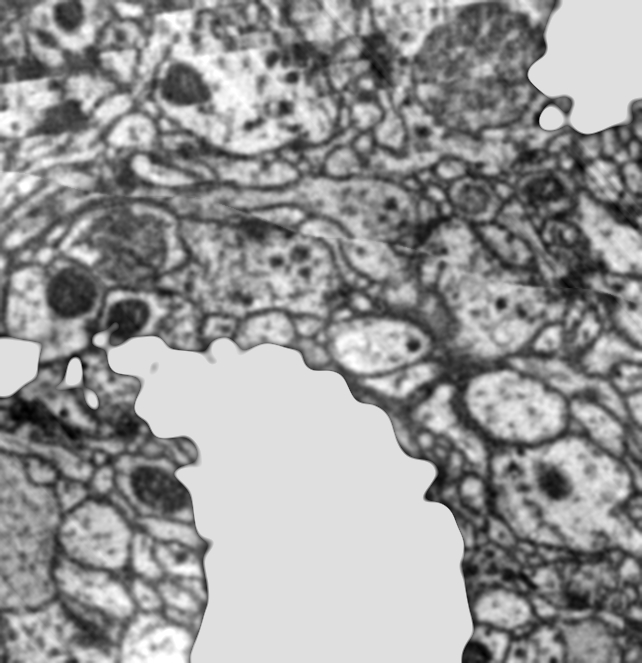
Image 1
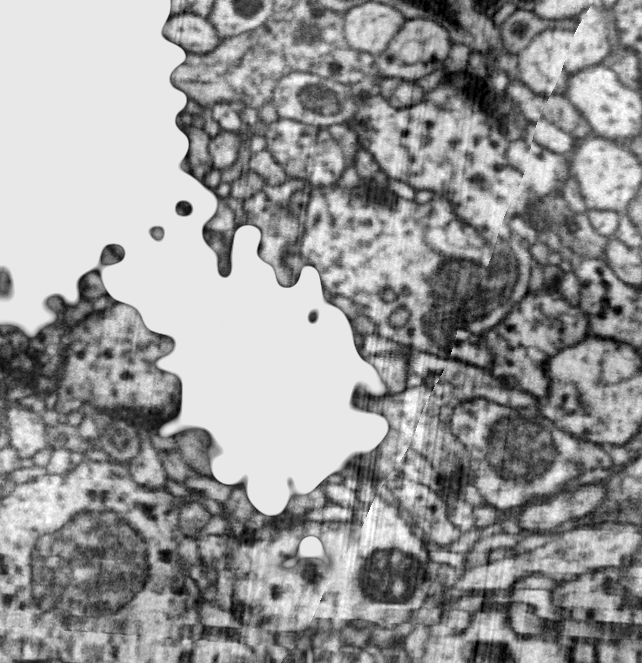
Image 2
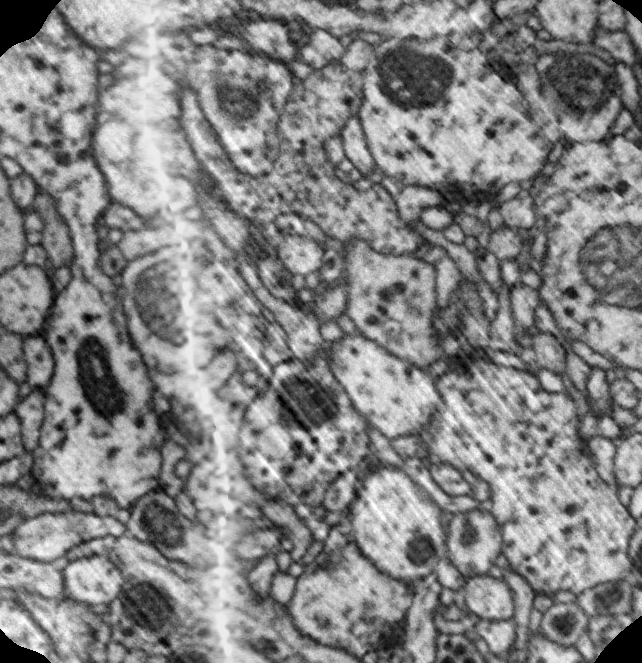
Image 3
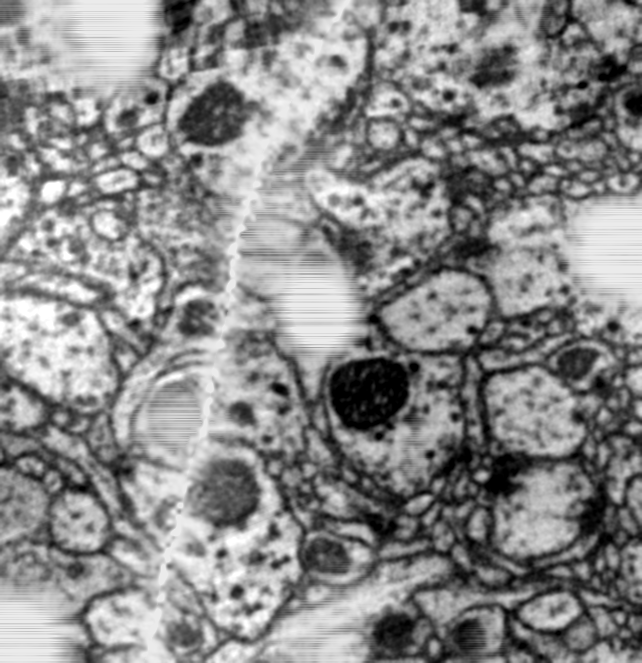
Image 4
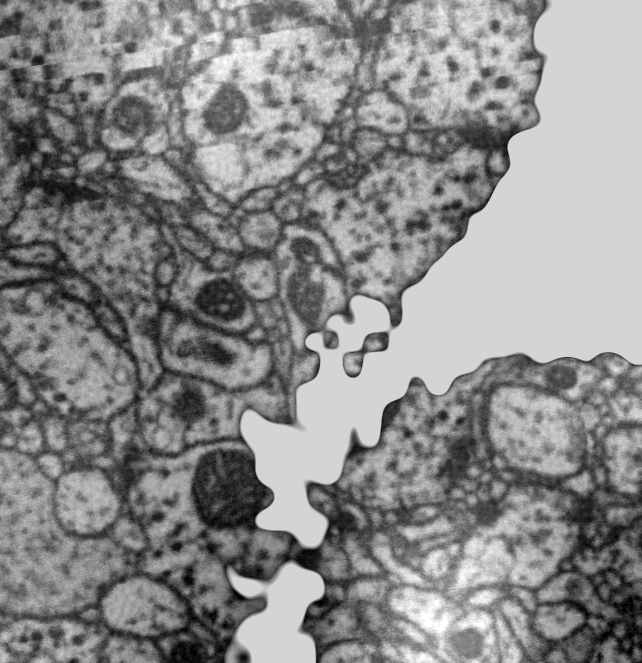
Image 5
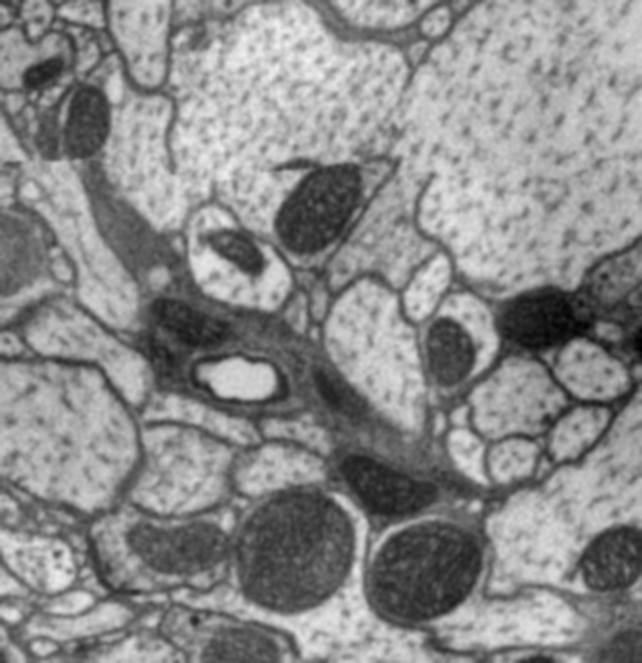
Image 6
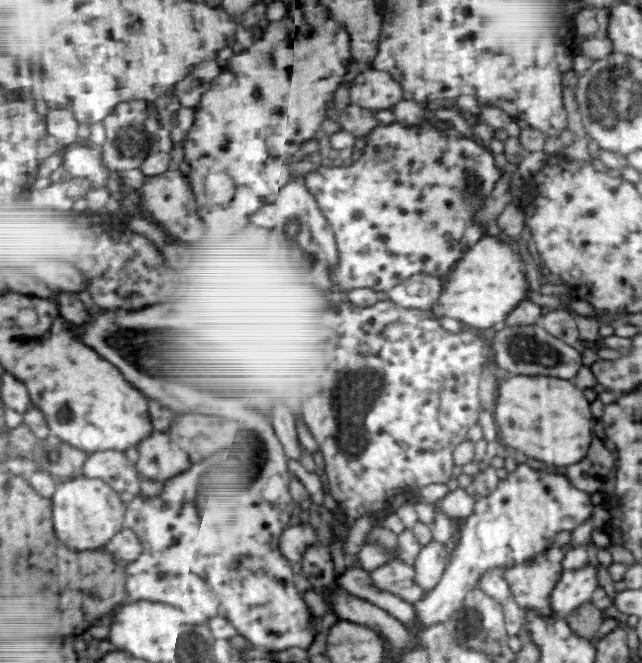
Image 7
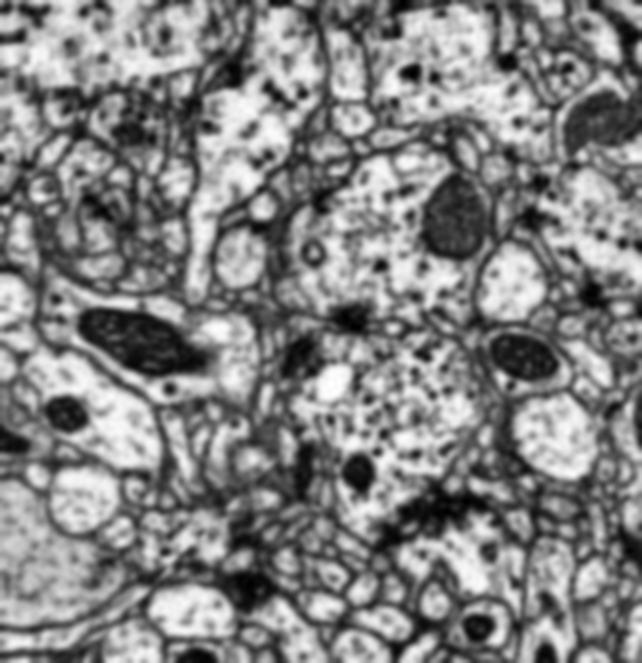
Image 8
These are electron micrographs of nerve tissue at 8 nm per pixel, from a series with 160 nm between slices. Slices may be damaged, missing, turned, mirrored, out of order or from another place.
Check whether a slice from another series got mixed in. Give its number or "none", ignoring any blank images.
6

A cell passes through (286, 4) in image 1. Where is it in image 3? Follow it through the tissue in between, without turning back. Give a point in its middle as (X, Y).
(585, 93)

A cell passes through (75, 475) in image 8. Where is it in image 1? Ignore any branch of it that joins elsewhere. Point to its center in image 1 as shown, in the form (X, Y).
(96, 534)

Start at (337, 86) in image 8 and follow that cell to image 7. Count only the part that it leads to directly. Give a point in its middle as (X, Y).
(361, 16)

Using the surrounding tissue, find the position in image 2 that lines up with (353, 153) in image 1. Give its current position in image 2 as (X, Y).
(227, 508)

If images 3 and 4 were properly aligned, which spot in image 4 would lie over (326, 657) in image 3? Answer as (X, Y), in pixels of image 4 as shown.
(573, 548)

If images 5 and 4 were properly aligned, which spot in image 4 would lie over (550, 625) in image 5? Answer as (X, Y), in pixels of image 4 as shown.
(554, 614)

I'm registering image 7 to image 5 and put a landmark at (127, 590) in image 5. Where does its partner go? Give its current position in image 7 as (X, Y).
(124, 610)

